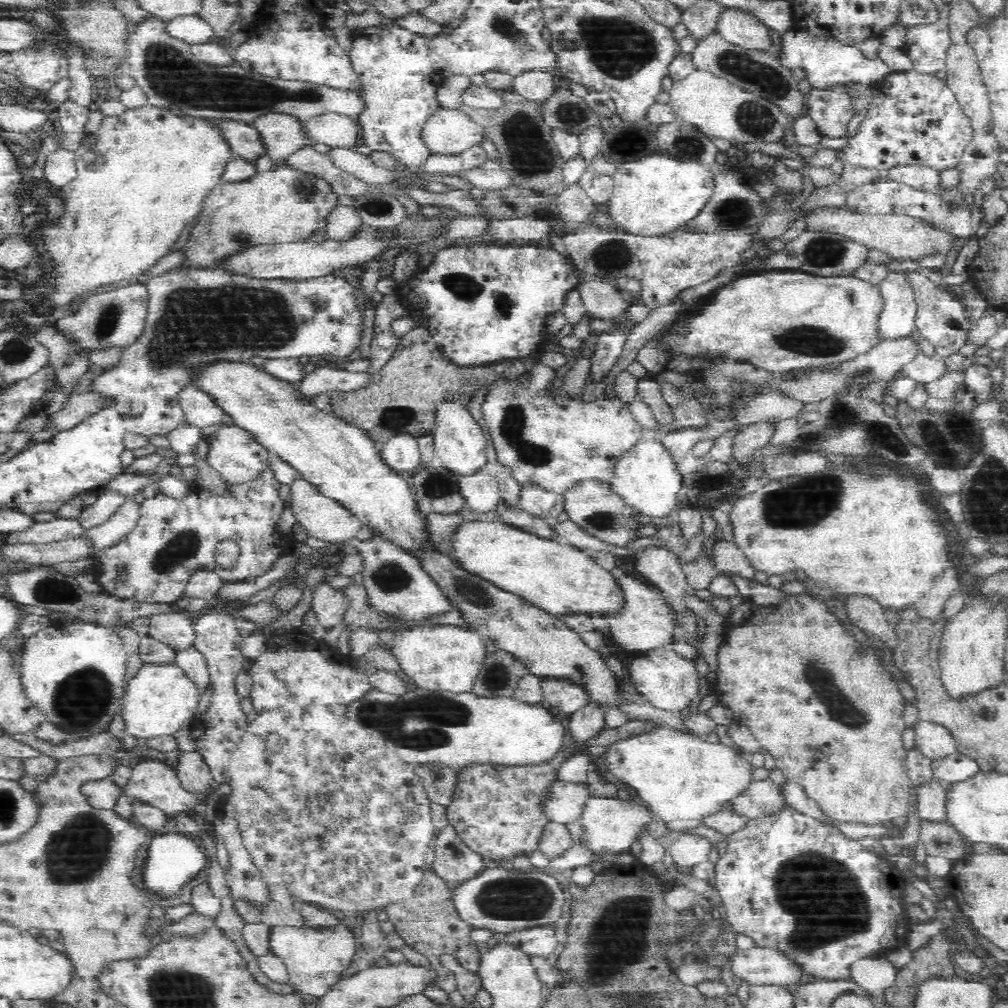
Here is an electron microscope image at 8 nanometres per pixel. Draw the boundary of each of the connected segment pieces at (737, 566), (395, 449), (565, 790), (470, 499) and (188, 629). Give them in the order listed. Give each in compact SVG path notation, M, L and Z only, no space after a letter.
M723 538L715 541L712 558L719 571L728 570L748 579L753 579L755 576L755 568L751 565L745 552L734 541L726 541Z
M396 433L395 436L381 445L382 456L385 461L394 469L399 472L415 472L421 468L420 450L418 449L417 437L409 433Z
M566 781L554 784L551 796L545 812L549 812L550 820L566 825L578 822L585 815L586 804L592 798L588 784Z
M484 468L469 475L461 475L459 489L467 503L472 506L474 513L490 513L501 499L499 486L494 476Z
M164 612L149 616L149 635L173 649L193 646L194 629L190 615L177 612Z

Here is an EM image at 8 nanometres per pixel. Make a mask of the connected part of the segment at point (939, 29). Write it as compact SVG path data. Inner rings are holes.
M946 22L906 26L904 49L910 52L910 66L923 75L935 75L947 67L947 52L951 47Z

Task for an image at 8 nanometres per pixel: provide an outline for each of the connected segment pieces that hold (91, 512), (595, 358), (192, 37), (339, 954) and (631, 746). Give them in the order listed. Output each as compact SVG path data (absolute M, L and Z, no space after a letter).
M104 490L91 498L76 516L82 534L106 522L122 506L125 499L125 495L110 490Z
M611 332L598 335L592 341L590 376L594 378L594 381L608 374L618 361L626 338L627 336L620 332Z
M199 14L174 16L164 20L164 32L170 38L182 40L191 46L209 43L214 38L214 29Z
M336 924L330 927L272 927L270 935L270 951L277 954L284 961L288 973L288 982L290 982L298 994L306 997L316 1003L324 999L326 995L334 988L334 985L340 979L340 973L347 969L350 960L353 959L357 951L356 938L348 928L348 924Z
M655 726L652 730L617 742L606 749L608 771L625 785L633 787L656 816L665 822L672 820L705 819L732 810L737 800L754 784L751 756L737 752L712 737L700 737L670 727Z

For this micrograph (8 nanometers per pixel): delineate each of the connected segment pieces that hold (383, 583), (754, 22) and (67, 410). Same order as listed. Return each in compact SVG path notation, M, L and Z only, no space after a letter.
M374 536L367 541L350 539L348 543L355 546L364 557L362 584L370 595L371 603L380 610L396 616L420 620L431 615L441 615L454 608L445 592L418 566L418 561L390 541Z
M726 9L719 18L716 31L722 38L748 50L772 50L772 32L760 19L738 9Z
M91 390L74 392L68 396L67 401L58 412L50 415L50 427L62 431L69 430L84 422L86 417L111 407L112 401L112 397L103 392L92 392Z

